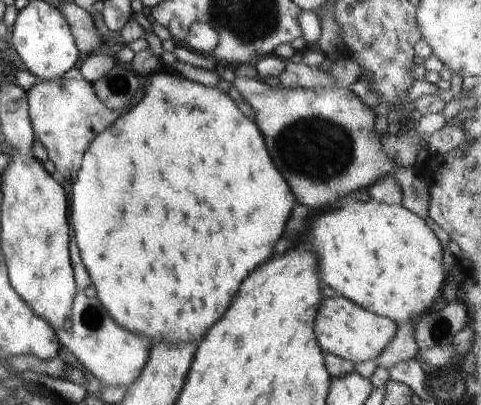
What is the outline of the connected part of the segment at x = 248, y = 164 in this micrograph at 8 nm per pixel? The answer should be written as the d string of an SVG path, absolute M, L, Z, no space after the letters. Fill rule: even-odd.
M156 73L144 78L146 95L144 99L124 113L124 117L117 117L116 121L102 133L99 133L84 152L76 181L72 184L70 201L69 224L72 229L73 248L79 252L84 267L96 287L97 297L110 317L120 327L135 333L137 336L148 337L150 341L164 341L164 343L184 343L202 339L206 331L222 319L226 313L232 297L240 289L240 283L256 265L264 263L272 251L274 243L280 239L284 225L290 217L294 195L288 183L272 165L268 151L264 147L265 139L260 133L256 122L248 119L236 103L226 93L221 93L213 83L198 83L173 73Z

